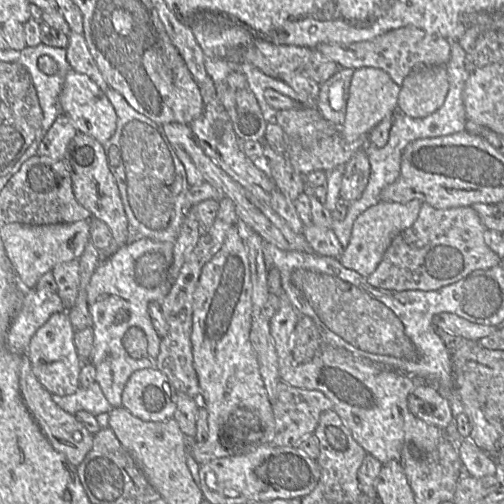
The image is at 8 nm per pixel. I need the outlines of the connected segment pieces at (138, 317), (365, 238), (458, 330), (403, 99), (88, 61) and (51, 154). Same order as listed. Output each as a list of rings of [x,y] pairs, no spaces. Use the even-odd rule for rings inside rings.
[[[141,238],[135,242],[127,243],[120,247],[117,252],[115,252],[113,255],[106,259],[102,259],[102,253],[101,253],[101,261],[99,262],[96,270],[94,271],[89,284],[87,286],[87,302],[88,302],[88,308],[89,308],[89,313],[92,318],[92,330],[93,330],[93,349],[91,353],[91,358],[90,361],[91,363],[95,366],[96,368],[96,382],[99,383],[103,394],[105,395],[106,399],[108,402],[114,407],[114,408],[119,408],[122,406],[122,393],[124,390],[124,387],[126,383],[128,382],[130,376],[139,370],[143,369],[153,369],[156,368],[155,366],[155,359],[157,358],[160,350],[160,342],[162,337],[160,337],[153,324],[151,321],[151,317],[149,314],[149,304],[152,302],[162,302],[164,298],[167,296],[169,293],[173,283],[175,282],[177,275],[173,278],[173,272],[171,270],[171,263],[173,260],[173,248],[174,248],[174,242],[159,242],[159,241],[154,241],[148,238]],[[131,327],[138,327],[144,331],[146,334],[147,340],[148,340],[148,358],[143,358],[143,359],[133,359],[132,357],[129,356],[129,354],[126,352],[122,345],[122,339],[126,332],[131,328]]]
[[[417,199],[406,203],[380,201],[362,212],[354,221],[349,244],[339,258],[340,263],[364,277],[372,274],[394,236],[415,222],[421,205],[422,202]]]
[[[443,312],[436,314],[432,320],[435,328],[446,330],[466,340],[479,341],[491,335],[498,327],[480,325],[470,322],[456,314]]]
[[[446,66],[416,68],[401,85],[397,112],[413,118],[427,117],[444,104],[448,90]]]
[[[70,32],[66,58],[71,69],[87,75],[105,92],[108,88],[82,33]]]
[[[60,114],[43,137],[36,155],[63,160],[70,141],[77,133],[71,119]]]

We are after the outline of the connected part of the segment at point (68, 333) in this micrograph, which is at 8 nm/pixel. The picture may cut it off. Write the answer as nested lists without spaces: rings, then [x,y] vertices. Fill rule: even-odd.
[[[55,313],[38,329],[26,351],[35,377],[52,395],[71,395],[80,387],[79,375],[84,361],[77,354],[74,334],[68,313]]]

